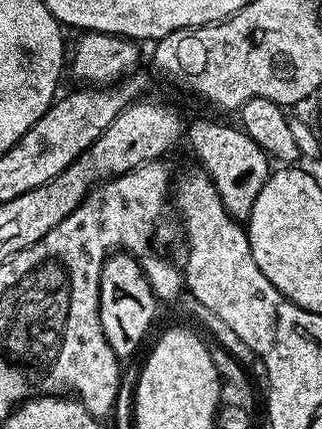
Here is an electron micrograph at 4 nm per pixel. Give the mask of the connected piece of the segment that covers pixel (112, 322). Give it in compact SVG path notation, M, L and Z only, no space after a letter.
M116 250L103 263L99 283L99 317L101 330L113 350L120 358L131 356L143 344L151 323L155 320L156 289L151 287L142 264L126 250Z

